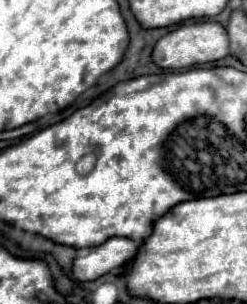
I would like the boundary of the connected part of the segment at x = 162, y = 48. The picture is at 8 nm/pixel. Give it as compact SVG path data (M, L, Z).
M201 21L179 25L165 37L161 37L153 49L153 61L163 69L185 69L191 65L203 65L229 55L229 37L223 25L215 21Z

